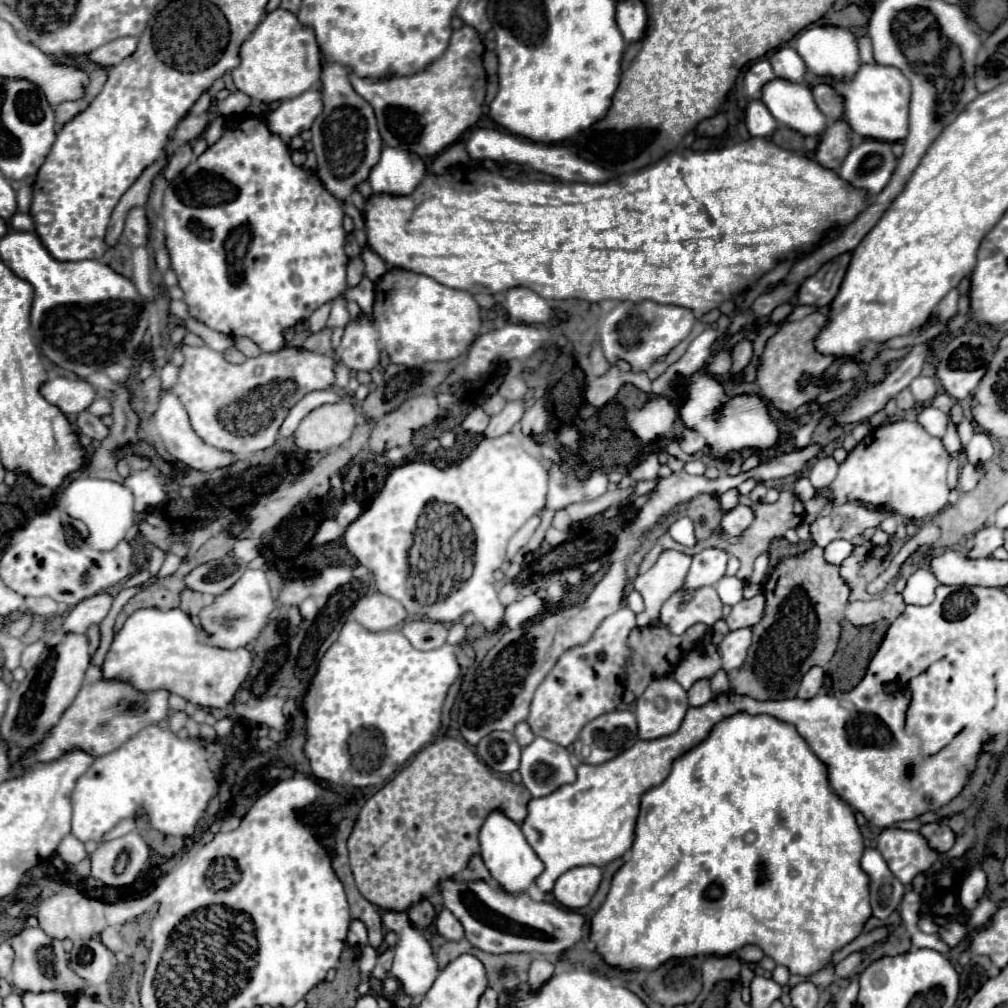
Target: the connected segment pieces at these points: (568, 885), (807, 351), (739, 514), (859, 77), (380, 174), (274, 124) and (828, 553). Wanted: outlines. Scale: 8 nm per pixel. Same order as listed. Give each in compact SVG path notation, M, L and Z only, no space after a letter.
M594 865L574 867L558 877L552 893L556 901L562 903L564 907L580 909L590 903L592 895L600 885L600 879L602 879L600 867L594 867Z
M816 311L800 321L790 321L782 325L766 343L764 353L758 363L756 383L760 385L762 397L770 401L776 411L792 411L800 407L800 377L802 375L824 375L824 371L838 359L834 355L822 355L814 341L828 327L828 319Z
M738 505L736 509L728 511L722 519L722 527L726 533L728 541L736 541L736 537L740 537L740 533L752 523L752 511L744 505Z
M860 63L854 77L842 83L840 95L844 99L844 119L854 133L890 143L902 141L908 135L910 89L908 79L900 69L878 63Z
M382 147L378 163L370 171L374 193L408 195L426 175L426 163L418 153Z
M310 89L294 99L282 101L266 119L268 127L274 133L280 133L288 143L290 137L300 135L304 129L310 129L314 119L322 113L322 91Z
M836 539L832 541L826 549L824 549L824 559L832 565L840 565L844 559L848 559L854 551L854 543L852 541L844 541L844 539Z

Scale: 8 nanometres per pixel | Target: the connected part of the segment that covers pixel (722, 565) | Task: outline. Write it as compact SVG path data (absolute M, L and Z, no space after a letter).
M708 547L704 551L700 551L698 555L694 555L692 559L692 567L686 575L686 591L696 591L704 585L716 585L718 579L726 573L726 561L728 561L728 553L724 549L716 549L716 547Z

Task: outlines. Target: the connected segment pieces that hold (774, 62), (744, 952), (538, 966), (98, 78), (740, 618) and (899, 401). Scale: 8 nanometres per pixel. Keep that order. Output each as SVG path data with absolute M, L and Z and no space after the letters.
M788 45L778 47L770 55L768 61L770 61L770 65L778 77L784 77L784 79L796 81L796 83L802 83L806 77L806 65L804 65L802 57Z
M744 945L740 951L738 951L738 959L740 961L746 961L746 963L756 963L764 957L762 949L758 945Z
M534 959L530 965L530 985L542 985L544 981L548 981L548 977L552 977L554 973L554 965L550 961L542 961L542 959Z
M96 69L96 71L92 71L90 75L88 75L88 79L90 79L90 83L84 87L86 91L86 95L92 99L92 97L96 97L100 91L102 91L102 87L104 87L104 83L106 83L106 79L108 79L108 73L106 73L106 69Z
M756 595L752 599L744 599L738 605L734 605L730 615L724 617L724 621L730 627L730 631L736 631L742 627L756 625L756 621L760 621L762 615L764 615L764 595Z
M902 389L902 391L896 395L896 405L898 405L898 409L912 409L912 407L916 405L910 389Z

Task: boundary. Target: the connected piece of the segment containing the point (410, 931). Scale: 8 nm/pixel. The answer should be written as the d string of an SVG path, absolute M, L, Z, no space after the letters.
M384 909L382 911L382 923L388 931L396 933L392 975L402 983L402 993L412 995L412 997L422 997L432 987L432 981L436 979L436 973L438 973L438 963L436 963L436 957L432 953L428 939L424 937L424 931L414 927L414 923L408 917L408 911Z

